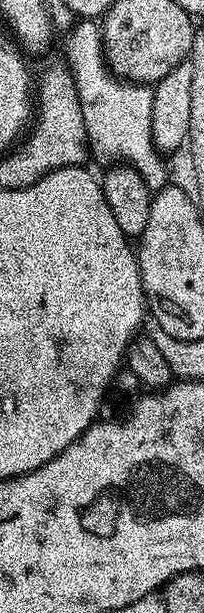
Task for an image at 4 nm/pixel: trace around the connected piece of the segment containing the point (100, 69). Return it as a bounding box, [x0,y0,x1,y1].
[65,20,167,192]

